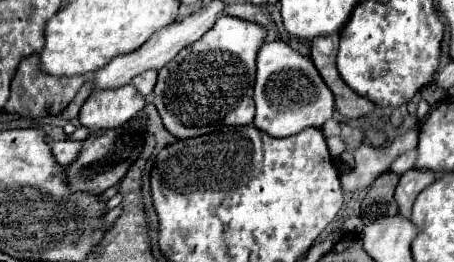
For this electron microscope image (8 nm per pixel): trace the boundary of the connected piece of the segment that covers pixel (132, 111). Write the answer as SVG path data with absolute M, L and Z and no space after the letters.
M125 85L123 89L117 89L115 93L99 93L99 97L91 97L91 101L85 101L79 111L79 121L83 127L95 131L95 129L117 129L119 125L125 125L133 117L137 117L145 109L145 97L133 87Z

